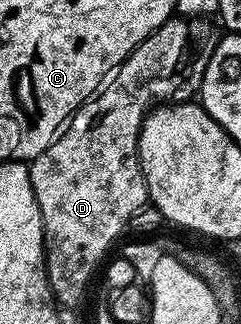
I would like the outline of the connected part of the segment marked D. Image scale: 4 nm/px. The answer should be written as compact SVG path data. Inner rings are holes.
M174 16L154 34L148 34L125 57L104 89L84 102L52 144L28 163L31 188L43 220L45 271L49 273L53 297L62 307L77 308L73 306L84 300L85 289L93 278L93 269L101 261L106 261L105 253L109 245L121 233L126 233L131 216L145 209L149 202L149 189L145 187L145 177L137 155L141 125L154 106L169 104L174 100L189 100L200 91L203 72L219 41L219 34L213 31L211 23L209 20L188 22L180 16Z

